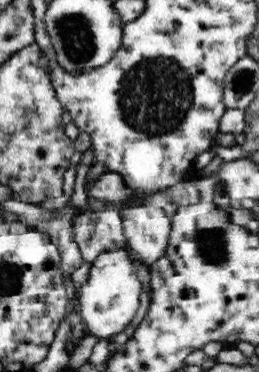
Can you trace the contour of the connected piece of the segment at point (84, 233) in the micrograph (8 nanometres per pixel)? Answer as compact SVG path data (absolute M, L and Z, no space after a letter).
M118 209L79 211L70 220L73 241L80 249L84 263L91 263L102 251L118 248L127 240L124 237L121 213Z

